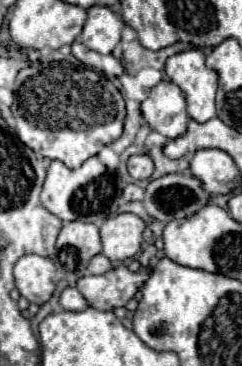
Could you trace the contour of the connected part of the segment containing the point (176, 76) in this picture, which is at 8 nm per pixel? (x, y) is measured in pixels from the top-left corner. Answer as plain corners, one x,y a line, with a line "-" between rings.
201,48
169,56
165,62
165,74
185,94
187,112
193,120
207,122
215,116
217,72
205,66
205,52

